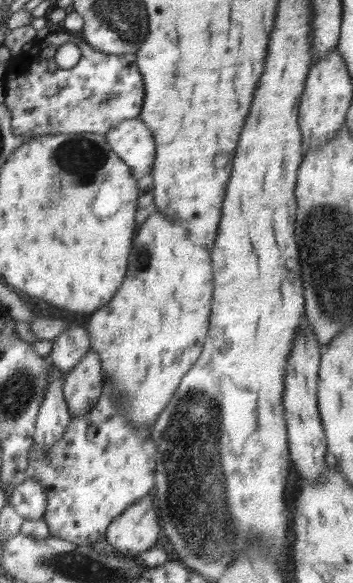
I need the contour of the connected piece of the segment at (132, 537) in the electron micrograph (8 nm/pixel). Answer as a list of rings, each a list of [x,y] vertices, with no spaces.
[[[147,494],[117,516],[106,531],[106,541],[120,553],[145,553],[161,533],[155,498]]]

